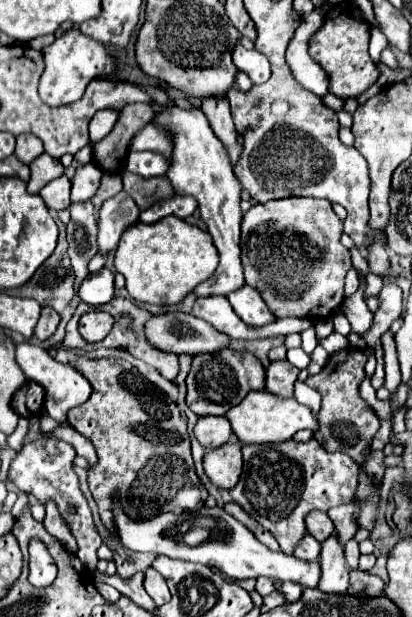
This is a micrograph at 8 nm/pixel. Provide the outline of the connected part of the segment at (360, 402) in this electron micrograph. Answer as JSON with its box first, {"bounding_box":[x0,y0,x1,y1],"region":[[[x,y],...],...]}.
{"bounding_box":[306,349,380,465],"region":[[[344,349],[330,355],[328,365],[318,373],[310,375],[306,383],[322,395],[322,405],[318,411],[318,431],[314,439],[326,451],[342,451],[350,455],[358,465],[364,463],[366,455],[370,453],[370,443],[374,433],[380,427],[380,419],[376,417],[374,409],[360,397],[360,383],[364,381],[364,365],[374,349]]]}

